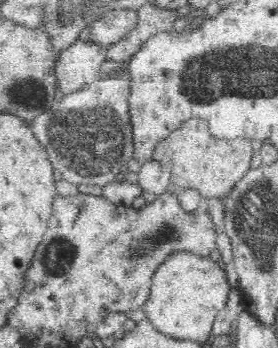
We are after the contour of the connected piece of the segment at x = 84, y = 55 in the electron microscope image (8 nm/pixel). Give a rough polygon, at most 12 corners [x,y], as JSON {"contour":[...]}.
{"contour":[[80,39],[54,69],[58,96],[97,80],[101,47]]}

